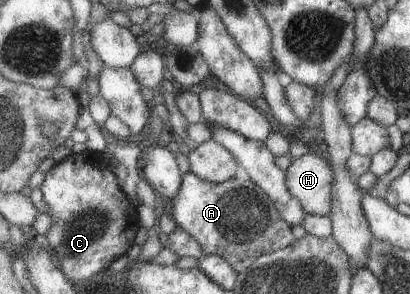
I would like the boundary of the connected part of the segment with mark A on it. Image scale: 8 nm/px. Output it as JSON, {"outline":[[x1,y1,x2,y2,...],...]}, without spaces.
{"outline":[[188,171,182,175,178,190,170,201,172,202,170,216,176,225,199,243,204,255,215,254,223,258,237,275,246,270,257,256,284,248,295,240,291,227,280,218,271,199,250,179,239,180,233,177,224,182,208,182]]}

